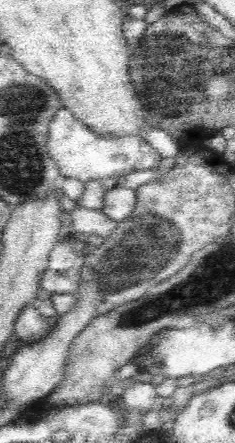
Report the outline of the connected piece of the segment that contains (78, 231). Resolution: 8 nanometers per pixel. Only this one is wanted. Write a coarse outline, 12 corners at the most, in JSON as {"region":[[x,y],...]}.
{"region":[[76,206],[71,238],[81,245],[90,234],[105,237],[116,221],[102,209]]}

